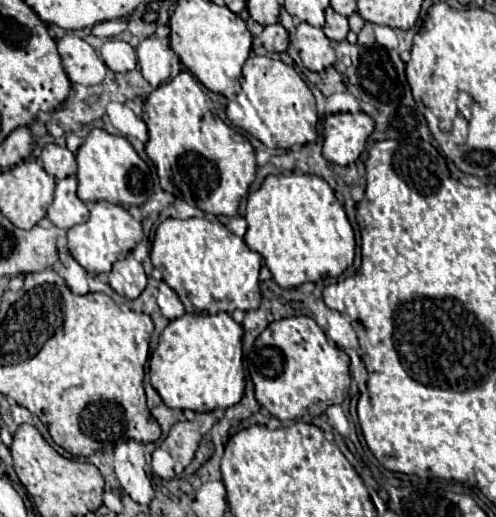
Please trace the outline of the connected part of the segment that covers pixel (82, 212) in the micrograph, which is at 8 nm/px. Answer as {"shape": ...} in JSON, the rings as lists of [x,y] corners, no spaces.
{"shape":[[[74,174],[60,180],[56,184],[54,202],[48,206],[48,218],[52,220],[54,226],[58,226],[62,230],[82,224],[90,216],[86,204],[76,196],[76,186],[78,186],[78,180]]]}

